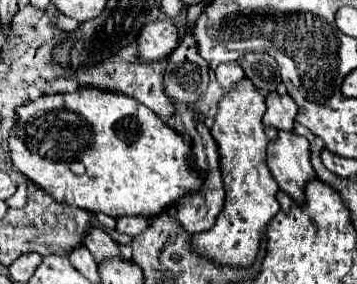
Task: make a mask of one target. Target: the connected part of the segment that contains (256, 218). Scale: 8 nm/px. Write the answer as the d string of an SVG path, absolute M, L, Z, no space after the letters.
M247 78L237 82L227 94L219 100L219 110L211 126L211 134L219 144L221 154L221 172L225 182L225 204L217 216L217 222L211 230L193 236L193 248L201 256L215 258L221 264L249 266L253 264L261 232L269 220L279 212L279 202L275 198L279 186L271 178L271 172L265 164L265 148L269 136L263 124L265 114L265 96L261 96L255 84Z

